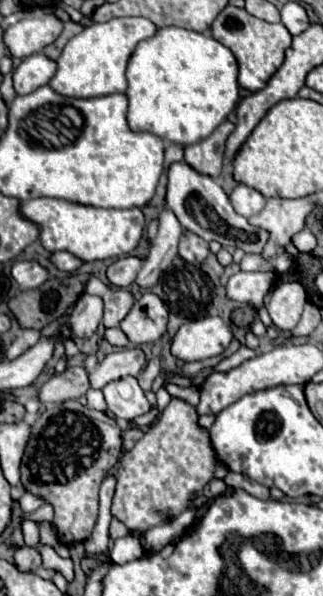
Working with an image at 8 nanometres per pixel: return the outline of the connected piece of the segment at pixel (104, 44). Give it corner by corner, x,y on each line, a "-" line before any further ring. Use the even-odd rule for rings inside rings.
117,17
107,23
93,23
75,35
57,59
57,73
51,79
51,89
63,97
101,97
111,93
125,93
125,69
139,41
157,33
155,23
145,17

